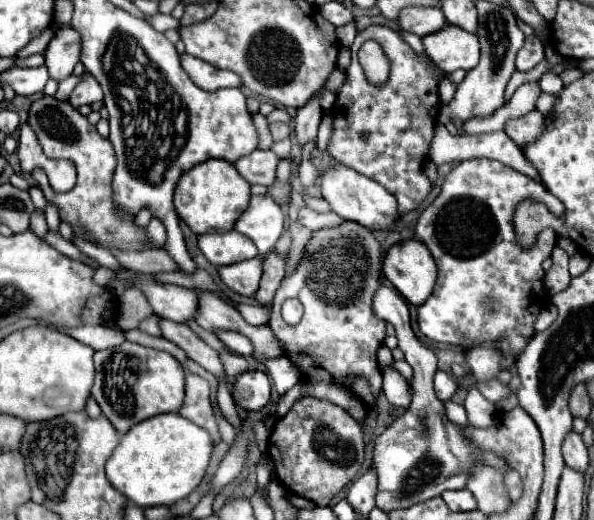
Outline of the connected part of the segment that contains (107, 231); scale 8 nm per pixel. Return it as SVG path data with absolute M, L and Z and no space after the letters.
M42 97L32 103L28 111L28 121L34 125L34 131L38 135L40 145L44 147L46 157L50 159L68 159L78 169L78 181L74 189L66 193L56 193L44 169L34 169L32 179L34 183L44 191L44 197L58 205L60 217L70 221L72 229L82 235L84 239L92 241L84 235L82 229L88 229L100 245L106 247L118 247L124 251L140 251L140 243L144 241L144 229L136 227L132 217L124 221L124 217L116 217L116 207L112 205L112 169L116 167L116 155L108 139L102 139L94 125L88 123L84 115L78 113L76 107L72 107L68 101L56 101L54 97Z

